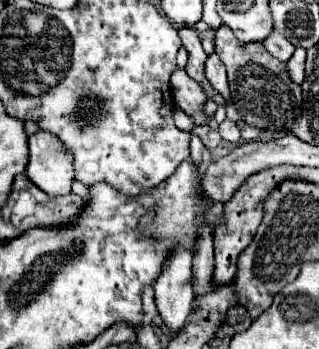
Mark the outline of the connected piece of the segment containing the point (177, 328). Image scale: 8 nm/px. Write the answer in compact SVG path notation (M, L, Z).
M178 247L168 263L162 267L158 281L154 283L158 313L172 333L180 333L190 315L194 313L194 293L192 293L192 255L190 251Z

